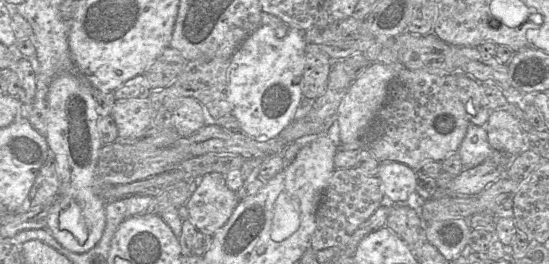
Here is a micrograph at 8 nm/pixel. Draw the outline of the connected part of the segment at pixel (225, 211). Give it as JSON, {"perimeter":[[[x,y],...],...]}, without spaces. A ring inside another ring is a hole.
{"perimeter":[[[211,173],[197,180],[196,189],[185,206],[189,213],[188,220],[195,228],[206,235],[213,236],[228,221],[238,202],[237,193],[226,186],[224,175]]]}

